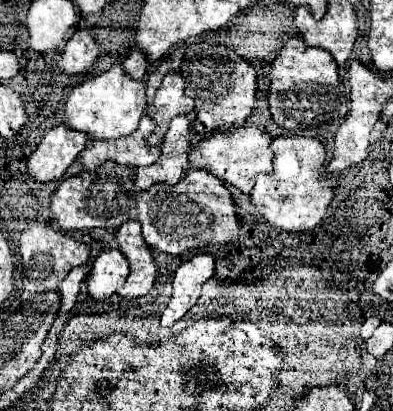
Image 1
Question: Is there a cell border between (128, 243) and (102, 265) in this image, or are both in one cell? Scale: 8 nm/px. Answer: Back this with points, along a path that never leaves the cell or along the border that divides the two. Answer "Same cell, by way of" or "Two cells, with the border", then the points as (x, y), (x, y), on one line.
Two cells, with the border (115, 245), (127, 257), (130, 266), (130, 274), (127, 276), (127, 281), (123, 284), (122, 288), (119, 288), (118, 293)

